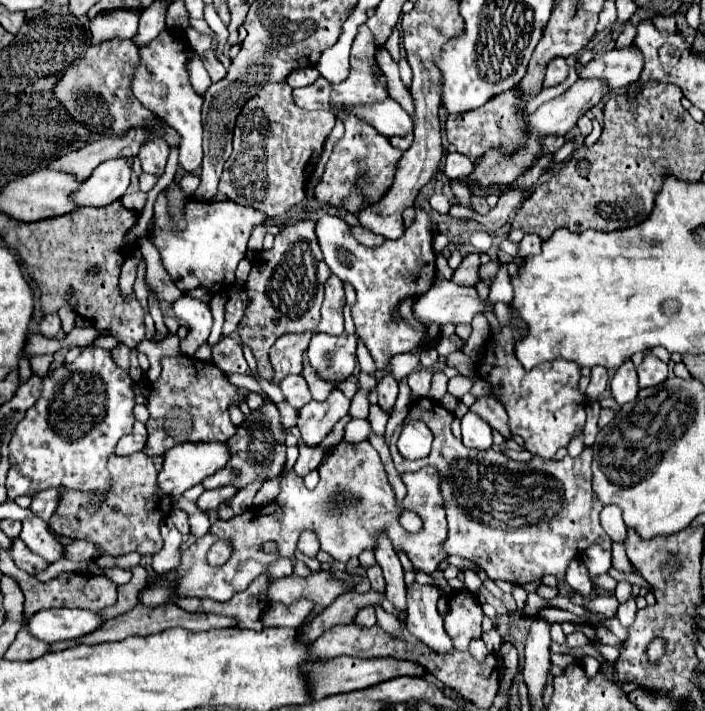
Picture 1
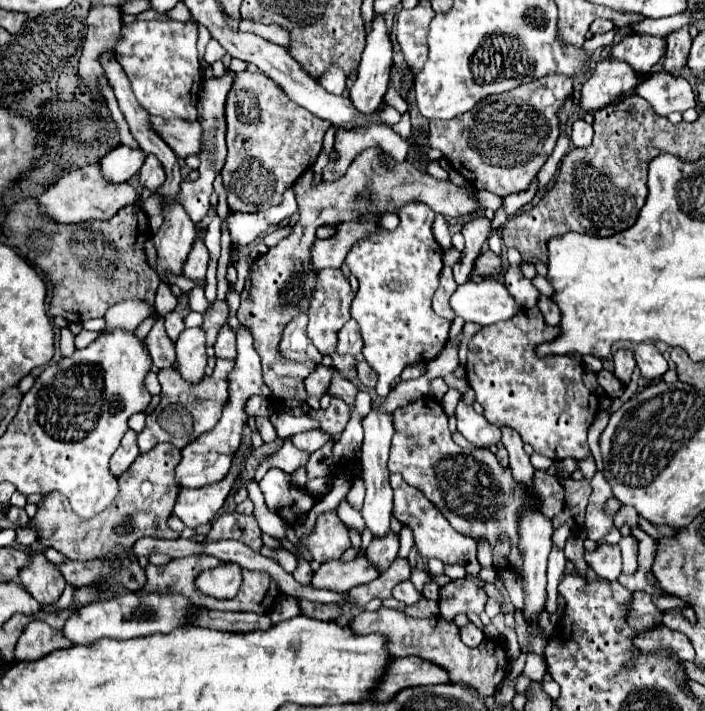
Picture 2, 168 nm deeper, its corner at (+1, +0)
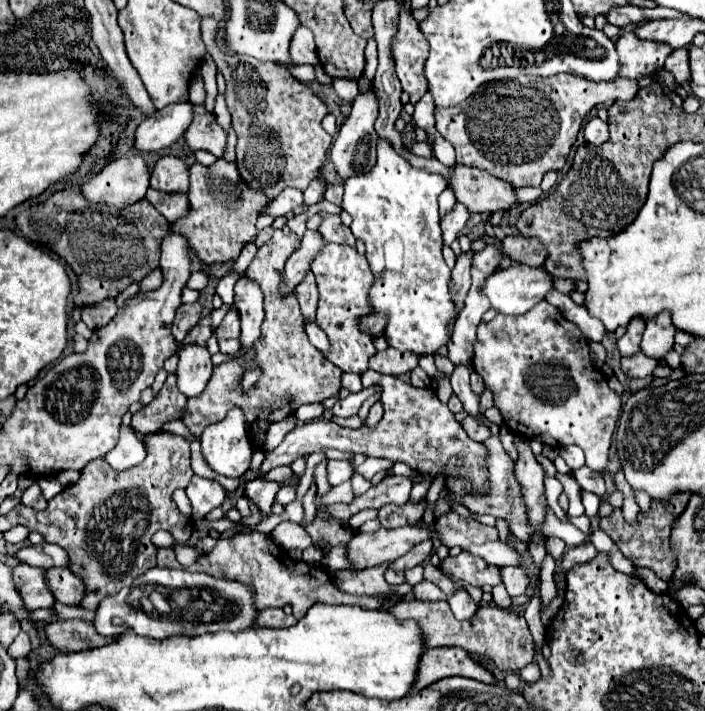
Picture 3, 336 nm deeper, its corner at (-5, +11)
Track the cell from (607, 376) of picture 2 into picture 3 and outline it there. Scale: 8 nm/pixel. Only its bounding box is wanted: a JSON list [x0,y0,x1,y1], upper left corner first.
[622,350,660,378]

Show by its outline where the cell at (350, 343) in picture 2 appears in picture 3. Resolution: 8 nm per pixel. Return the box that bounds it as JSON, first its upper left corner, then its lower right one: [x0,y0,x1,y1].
[362,314,388,338]

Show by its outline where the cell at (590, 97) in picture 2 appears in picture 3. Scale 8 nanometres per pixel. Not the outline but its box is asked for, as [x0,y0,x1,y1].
[616,32,672,78]

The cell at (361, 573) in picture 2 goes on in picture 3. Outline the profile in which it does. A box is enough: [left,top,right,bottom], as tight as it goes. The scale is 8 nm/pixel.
[348,526,430,568]

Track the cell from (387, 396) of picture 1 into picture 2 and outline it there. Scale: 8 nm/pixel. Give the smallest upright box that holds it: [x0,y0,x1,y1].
[360,407,394,539]

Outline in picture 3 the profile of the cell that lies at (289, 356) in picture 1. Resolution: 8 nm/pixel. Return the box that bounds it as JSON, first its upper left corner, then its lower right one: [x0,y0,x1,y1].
[296,272,318,320]

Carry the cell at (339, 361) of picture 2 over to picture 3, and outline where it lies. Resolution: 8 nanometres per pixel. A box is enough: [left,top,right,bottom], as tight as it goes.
[312,244,376,374]

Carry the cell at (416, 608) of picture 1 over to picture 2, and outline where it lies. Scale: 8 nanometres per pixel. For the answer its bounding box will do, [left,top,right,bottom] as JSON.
[392,581,422,605]

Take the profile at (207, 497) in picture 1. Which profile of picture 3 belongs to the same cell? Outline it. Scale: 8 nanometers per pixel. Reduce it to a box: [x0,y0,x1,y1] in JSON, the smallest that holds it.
[244,480,282,515]

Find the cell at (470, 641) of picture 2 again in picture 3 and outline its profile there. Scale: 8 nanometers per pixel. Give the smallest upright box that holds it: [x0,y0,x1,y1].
[448,590,478,620]

